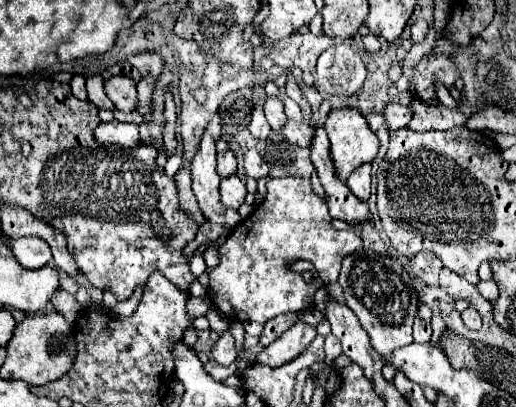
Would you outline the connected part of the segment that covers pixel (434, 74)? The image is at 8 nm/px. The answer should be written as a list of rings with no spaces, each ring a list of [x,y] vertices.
[[[432,53],[416,65],[412,81],[410,81],[412,93],[416,91],[416,95],[420,99],[436,103],[438,99],[436,99],[436,91],[434,91],[434,81],[440,79],[446,87],[452,87],[458,77],[460,77],[460,73],[448,57]]]

